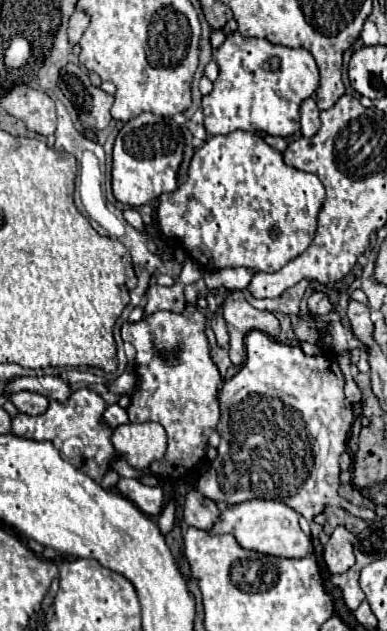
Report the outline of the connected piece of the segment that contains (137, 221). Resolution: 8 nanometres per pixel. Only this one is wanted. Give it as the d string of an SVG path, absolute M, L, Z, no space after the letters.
M134 208L127 209L123 212L125 220L137 230L144 232L144 223L141 215Z

